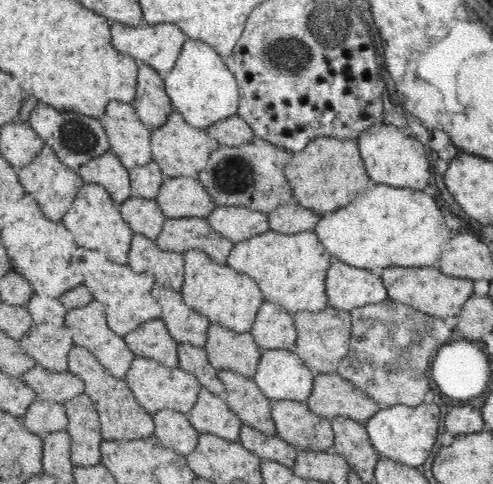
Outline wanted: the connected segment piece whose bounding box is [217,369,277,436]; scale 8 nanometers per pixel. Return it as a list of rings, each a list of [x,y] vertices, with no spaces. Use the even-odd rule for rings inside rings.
[[[218,369],[220,381],[226,385],[223,395],[226,404],[238,415],[239,420],[264,435],[277,436],[272,419],[269,399],[253,379],[230,369]]]

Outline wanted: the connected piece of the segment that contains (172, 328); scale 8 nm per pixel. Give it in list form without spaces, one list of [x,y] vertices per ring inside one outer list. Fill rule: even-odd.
[[[155,281],[152,295],[161,306],[160,318],[166,323],[168,334],[179,344],[204,347],[209,320],[184,303],[179,292],[162,282]]]

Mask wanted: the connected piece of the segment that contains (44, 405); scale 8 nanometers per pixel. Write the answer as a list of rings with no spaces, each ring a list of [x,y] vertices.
[[[40,398],[28,406],[21,420],[29,432],[42,439],[49,433],[65,431],[68,426],[68,415],[63,403],[49,402]]]

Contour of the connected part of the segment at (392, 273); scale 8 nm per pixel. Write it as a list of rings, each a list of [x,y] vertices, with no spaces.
[[[436,267],[384,268],[381,279],[388,291],[388,298],[394,302],[408,304],[416,311],[451,322],[461,312],[464,303],[474,295],[473,280],[446,276]]]

